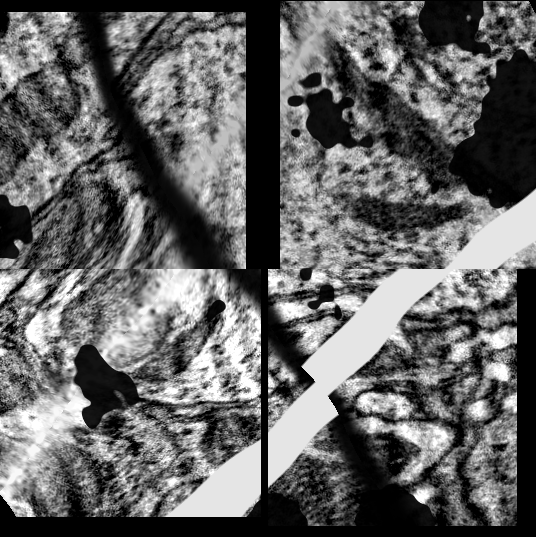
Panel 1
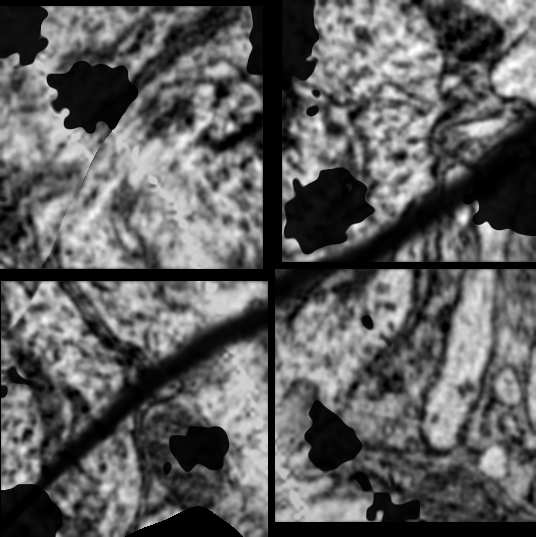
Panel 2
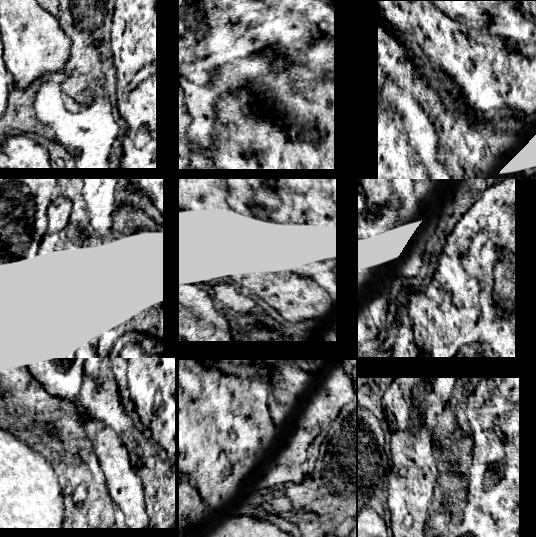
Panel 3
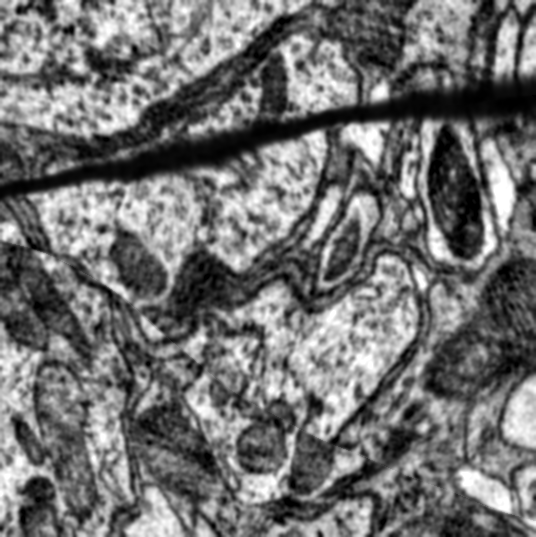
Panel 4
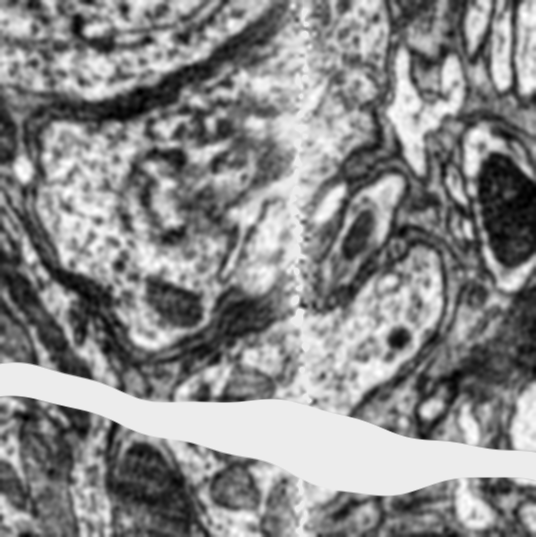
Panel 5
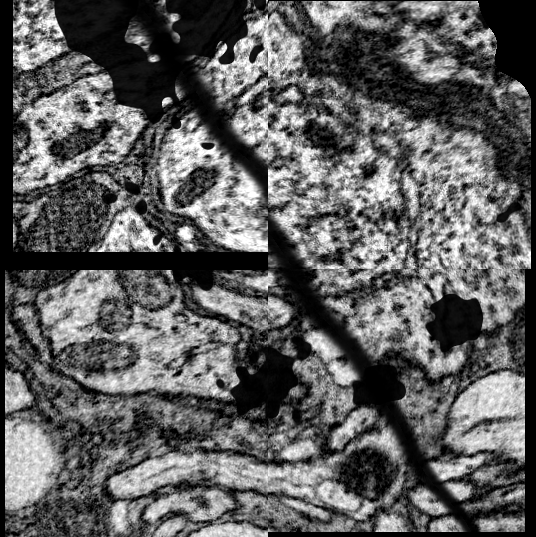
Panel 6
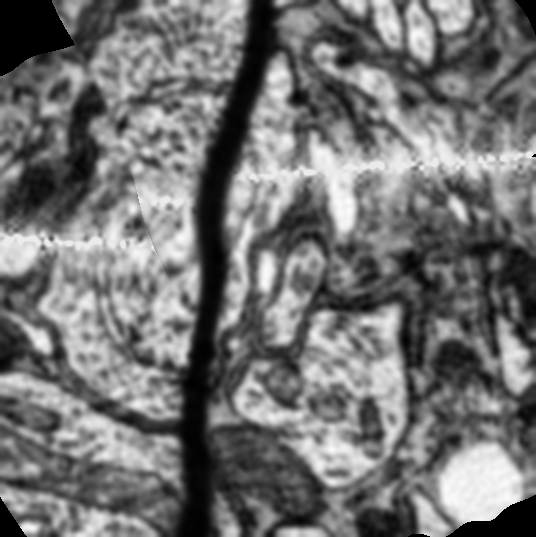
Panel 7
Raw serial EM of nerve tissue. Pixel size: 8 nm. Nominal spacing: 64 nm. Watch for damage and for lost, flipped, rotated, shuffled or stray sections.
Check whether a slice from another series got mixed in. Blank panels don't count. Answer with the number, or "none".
none

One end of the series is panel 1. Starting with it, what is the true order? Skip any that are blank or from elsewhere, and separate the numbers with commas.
1, 4, 5, 3, 2, 6, 7

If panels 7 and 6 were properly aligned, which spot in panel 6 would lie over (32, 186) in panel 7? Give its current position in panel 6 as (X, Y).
(397, 35)

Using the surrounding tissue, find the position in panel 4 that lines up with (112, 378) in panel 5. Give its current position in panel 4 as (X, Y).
(126, 372)

